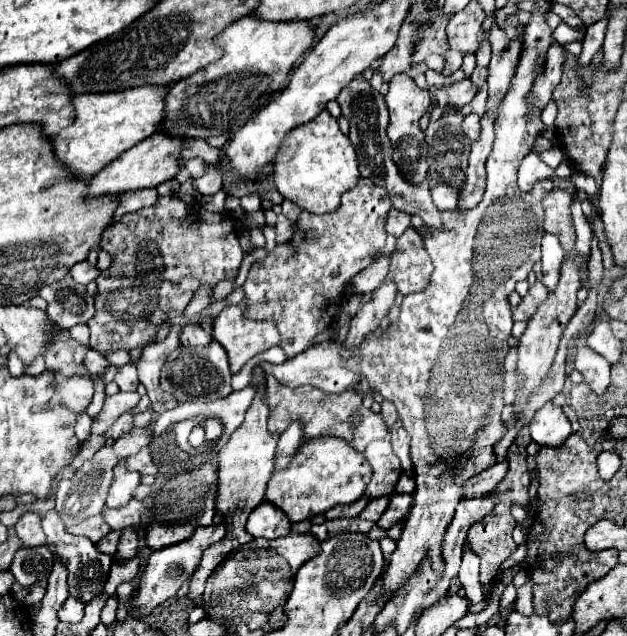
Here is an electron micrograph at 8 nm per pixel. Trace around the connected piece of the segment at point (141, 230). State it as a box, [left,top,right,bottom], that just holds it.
[87,196,243,352]

